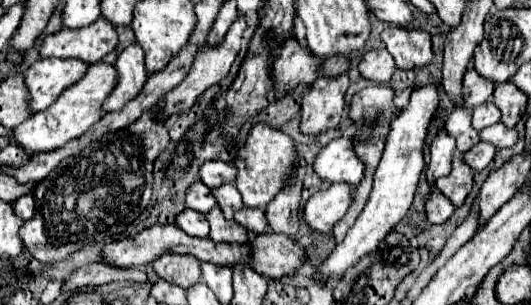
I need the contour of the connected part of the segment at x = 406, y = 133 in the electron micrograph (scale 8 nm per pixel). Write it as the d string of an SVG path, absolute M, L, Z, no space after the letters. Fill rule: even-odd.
M423 85L411 93L409 105L399 109L397 117L391 121L391 129L389 129L389 135L385 141L385 151L383 151L383 157L375 171L373 191L371 191L371 197L363 209L363 213L357 217L355 225L349 229L343 243L339 243L333 249L333 253L329 255L329 259L315 269L313 277L327 281L337 275L343 275L347 271L347 267L355 265L355 261L359 261L363 255L369 255L373 249L377 249L379 241L405 217L405 213L409 211L409 207L413 203L413 197L415 197L415 191L419 185L419 177L425 167L425 139L427 139L429 125L435 117L437 107L439 107L437 87Z

